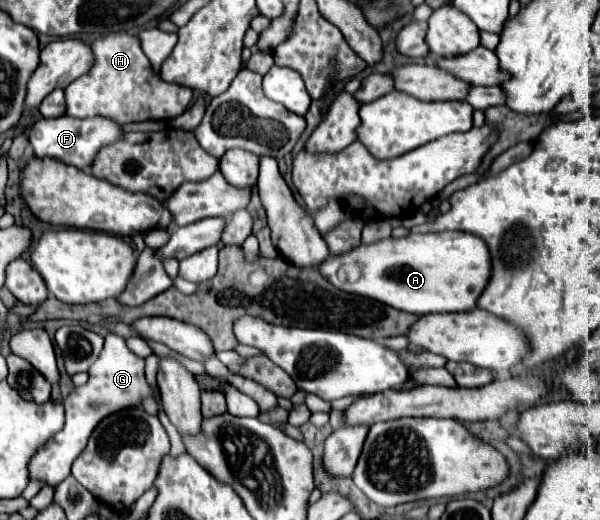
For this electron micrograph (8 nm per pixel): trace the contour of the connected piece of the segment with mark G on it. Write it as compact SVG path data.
M114 332L106 334L104 350L100 352L98 360L92 364L88 374L90 374L88 382L84 386L74 388L72 394L64 400L66 408L64 428L58 434L54 434L44 446L40 446L38 452L32 456L32 462L28 462L30 480L38 480L46 486L60 484L70 474L72 462L84 450L92 430L104 416L128 406L138 406L144 396L152 396L152 390L144 378L144 360L132 354L130 348L126 346L126 338Z

